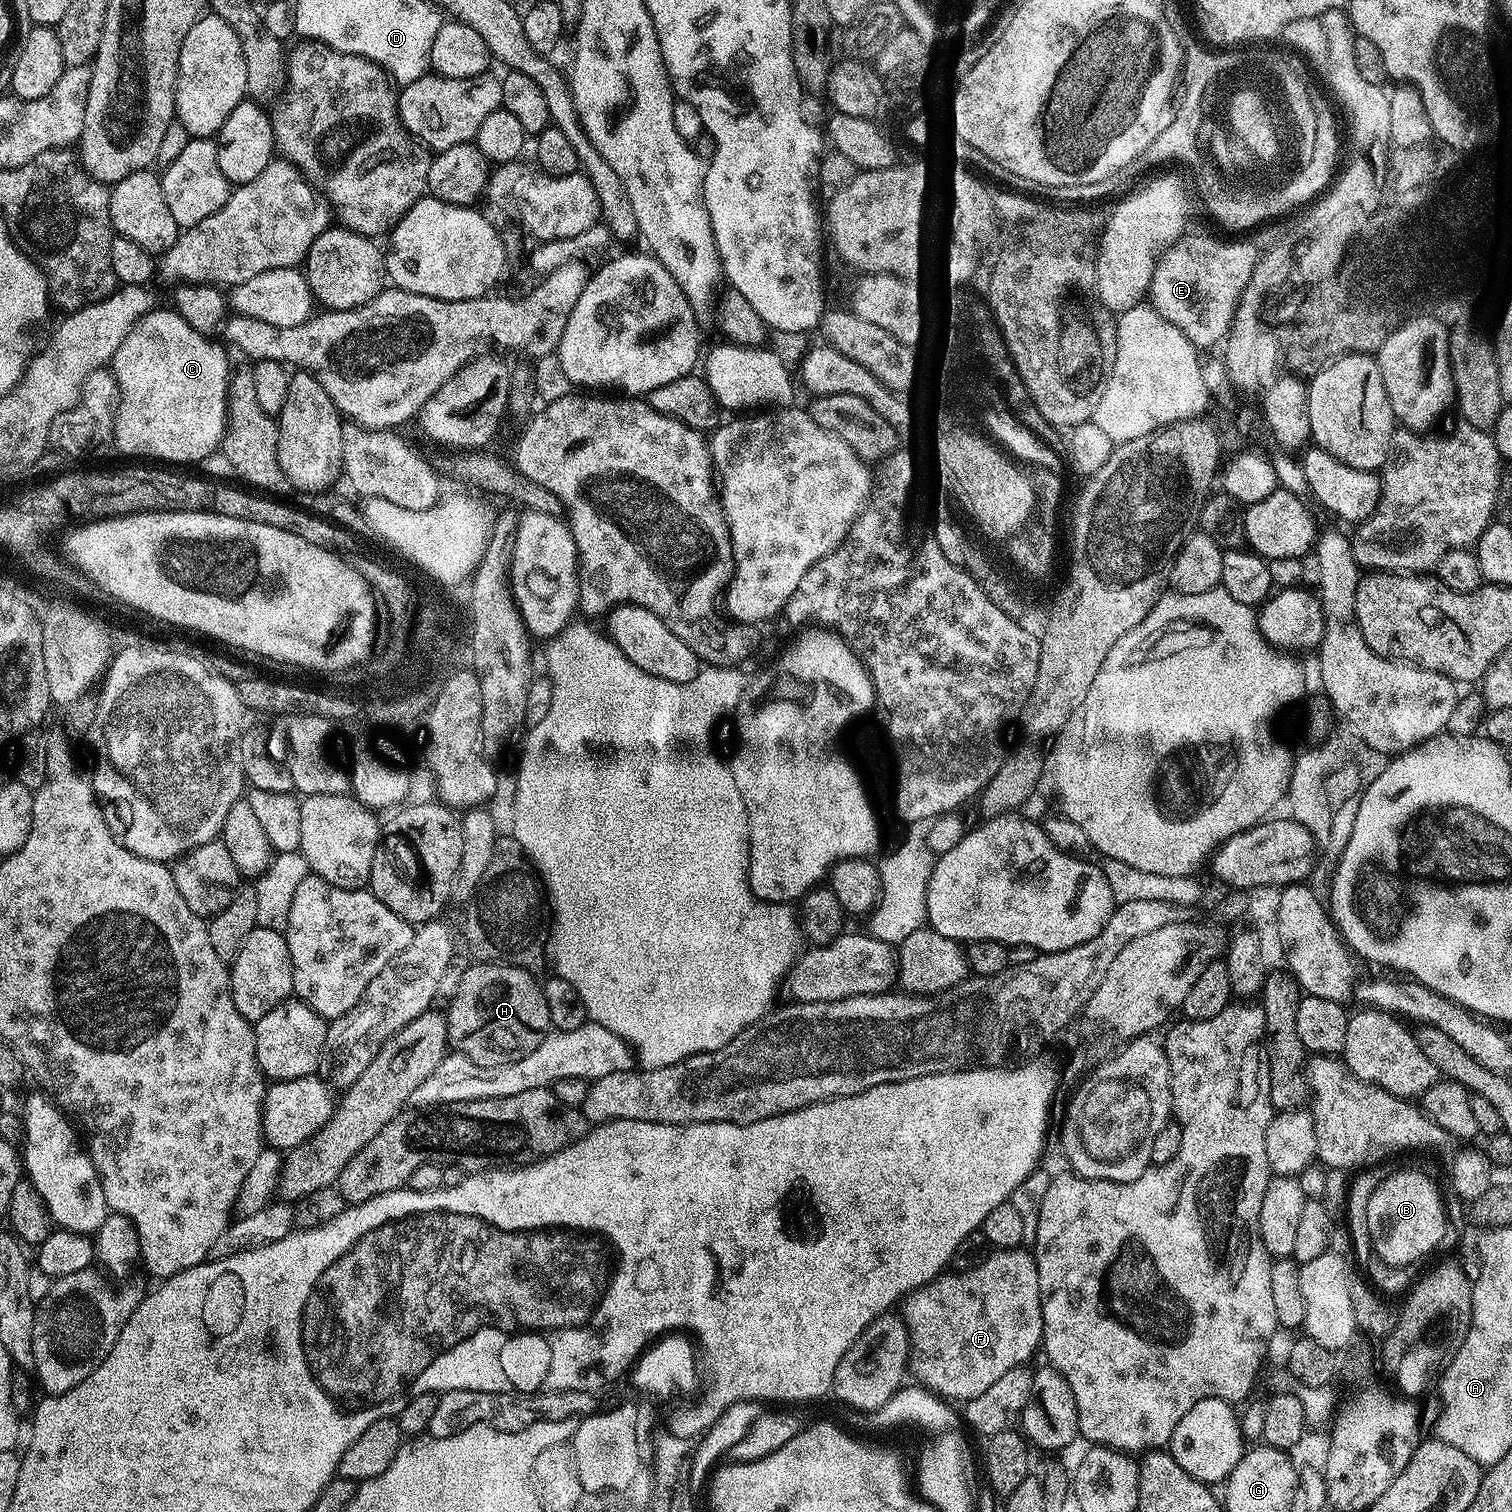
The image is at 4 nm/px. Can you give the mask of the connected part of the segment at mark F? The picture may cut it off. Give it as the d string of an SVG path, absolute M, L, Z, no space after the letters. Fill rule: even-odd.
M1023 1247L989 1251L989 1256L981 1264L976 1264L973 1268L966 1269L965 1272L956 1273L949 1271L947 1274L941 1274L936 1279L931 1280L926 1286L922 1286L903 1297L902 1309L904 1308L904 1312L902 1311L902 1319L904 1325L908 1328L908 1342L910 1345L908 1367L911 1375L916 1375L917 1378L915 1379L929 1391L936 1393L939 1397L949 1402L963 1402L970 1398L978 1398L978 1394L986 1394L987 1388L994 1386L994 1382L998 1382L998 1378L1002 1378L1002 1374L1027 1365L1029 1363L1027 1360L1035 1352L1038 1352L1044 1339L1042 1306L1040 1305L1040 1291L1038 1290L1038 1266L1036 1265L1035 1255L1031 1251L1024 1251Z

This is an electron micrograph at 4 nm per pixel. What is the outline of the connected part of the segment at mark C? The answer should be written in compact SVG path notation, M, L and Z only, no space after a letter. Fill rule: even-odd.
M157 306L151 312L145 314L141 320L136 321L136 325L122 338L122 344L112 356L110 361L110 371L116 380L116 390L118 393L118 403L116 414L112 421L112 434L114 445L124 456L149 456L149 461L169 460L169 465L184 466L180 464L196 464L199 460L204 460L212 451L219 449L224 443L224 434L228 430L228 381L230 379L230 367L228 368L228 356L224 353L225 345L211 344L209 337L205 333L194 330L185 320L178 315L171 307L163 308Z

